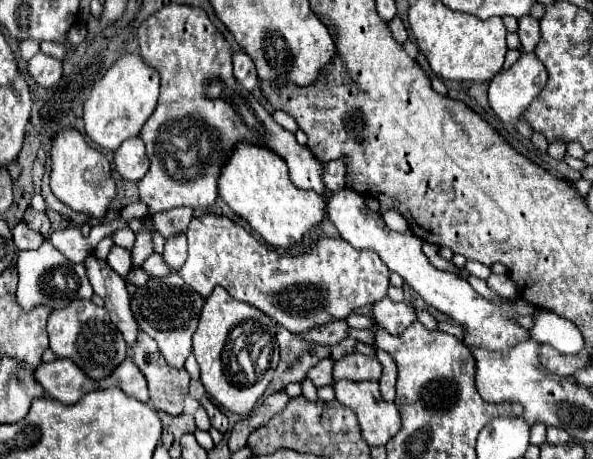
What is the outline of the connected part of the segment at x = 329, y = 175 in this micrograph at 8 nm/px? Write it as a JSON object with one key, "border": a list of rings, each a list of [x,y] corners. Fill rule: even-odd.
{"border":[[[337,159],[325,164],[323,173],[323,182],[331,191],[337,191],[345,187],[346,162],[343,159]]]}

